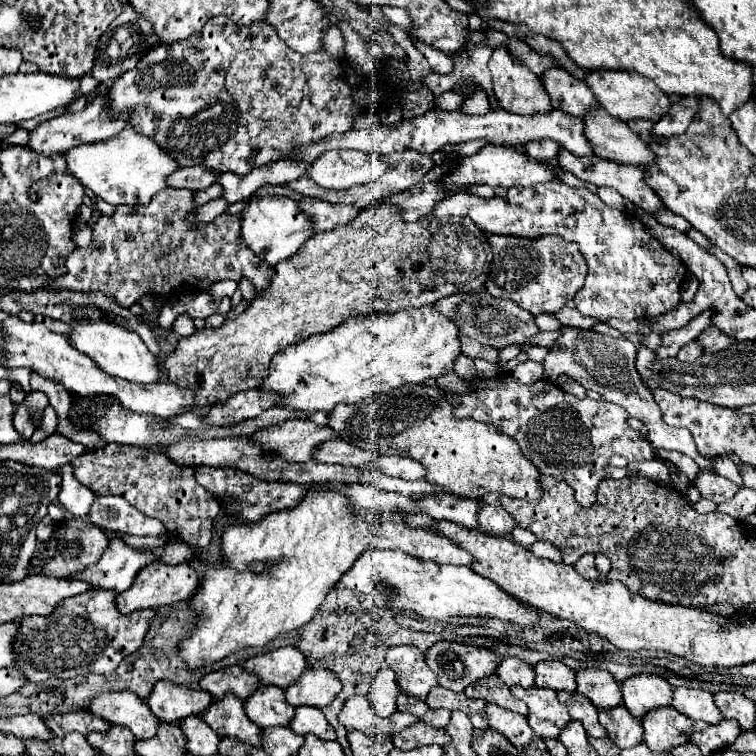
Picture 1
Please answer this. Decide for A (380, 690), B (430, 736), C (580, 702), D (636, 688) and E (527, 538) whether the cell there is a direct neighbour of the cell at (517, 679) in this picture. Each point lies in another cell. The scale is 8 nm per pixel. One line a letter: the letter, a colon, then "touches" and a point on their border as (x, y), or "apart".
A: apart
B: apart
C: apart
D: apart
E: apart

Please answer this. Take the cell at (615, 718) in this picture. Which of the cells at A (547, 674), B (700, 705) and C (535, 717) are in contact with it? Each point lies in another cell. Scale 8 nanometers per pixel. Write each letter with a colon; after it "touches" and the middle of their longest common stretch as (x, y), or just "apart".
A: apart
B: apart
C: apart

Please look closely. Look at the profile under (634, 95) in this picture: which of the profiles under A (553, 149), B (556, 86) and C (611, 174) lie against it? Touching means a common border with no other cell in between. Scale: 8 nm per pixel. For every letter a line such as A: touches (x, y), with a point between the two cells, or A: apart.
A: apart
B: touches (592, 92)
C: apart

